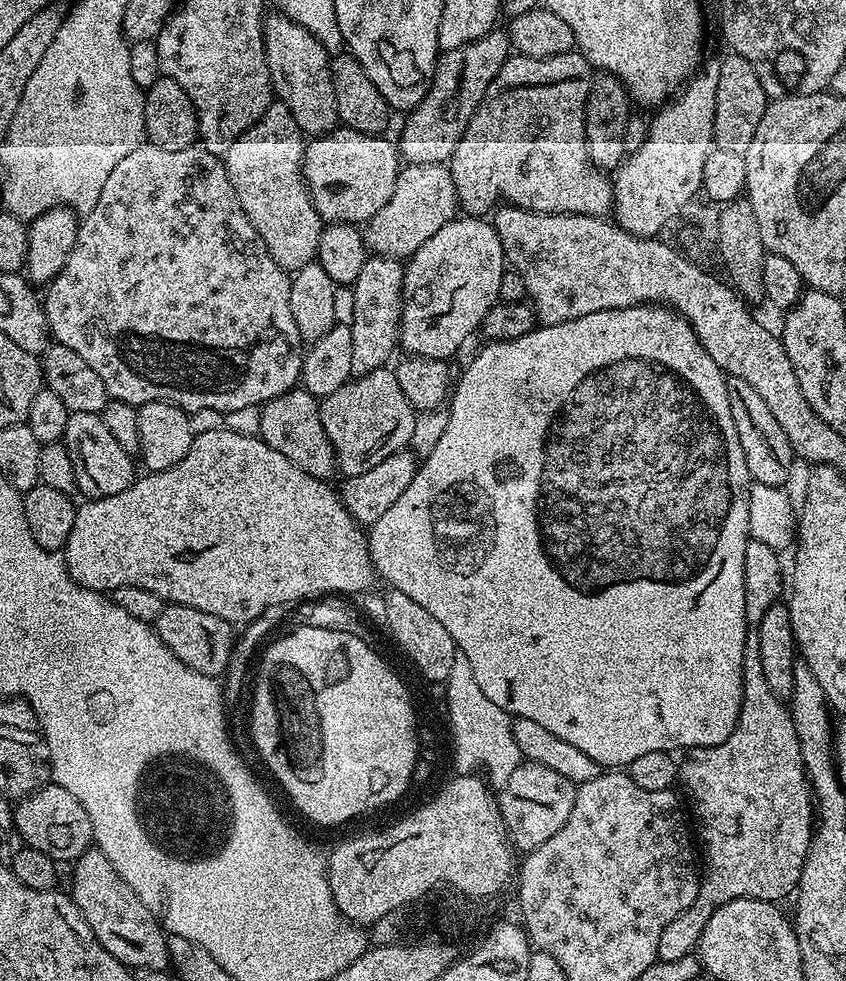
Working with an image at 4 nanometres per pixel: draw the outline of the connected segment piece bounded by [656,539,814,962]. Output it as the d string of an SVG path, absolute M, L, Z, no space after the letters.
M749 539L742 558L748 629L742 654L742 702L736 728L726 742L709 748L687 749L685 756L688 757L678 764L678 784L684 787L683 799L692 803L691 815L698 829L698 840L704 843L702 879L694 902L690 902L690 906L686 906L686 910L682 910L682 914L678 914L678 918L674 918L674 922L670 922L658 938L656 959L662 962L678 962L678 958L693 955L699 949L702 930L706 930L710 914L714 914L718 906L726 906L726 902L734 902L738 898L780 902L783 896L791 897L806 862L814 831L812 789L808 787L808 775L804 772L798 734L794 734L789 705L776 696L774 690L770 690L766 673L762 671L762 654L758 654L758 626L762 626L766 610L781 599L780 591L786 588L786 568L780 565L780 556L777 549Z

